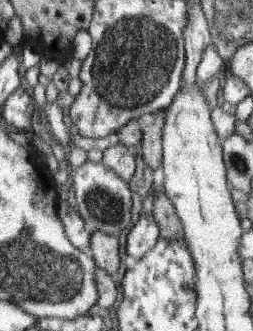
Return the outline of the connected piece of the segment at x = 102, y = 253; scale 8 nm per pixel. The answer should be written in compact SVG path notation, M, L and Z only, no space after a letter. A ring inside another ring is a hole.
M101 230L91 233L89 238L90 253L95 258L95 265L115 276L120 267L119 238Z

